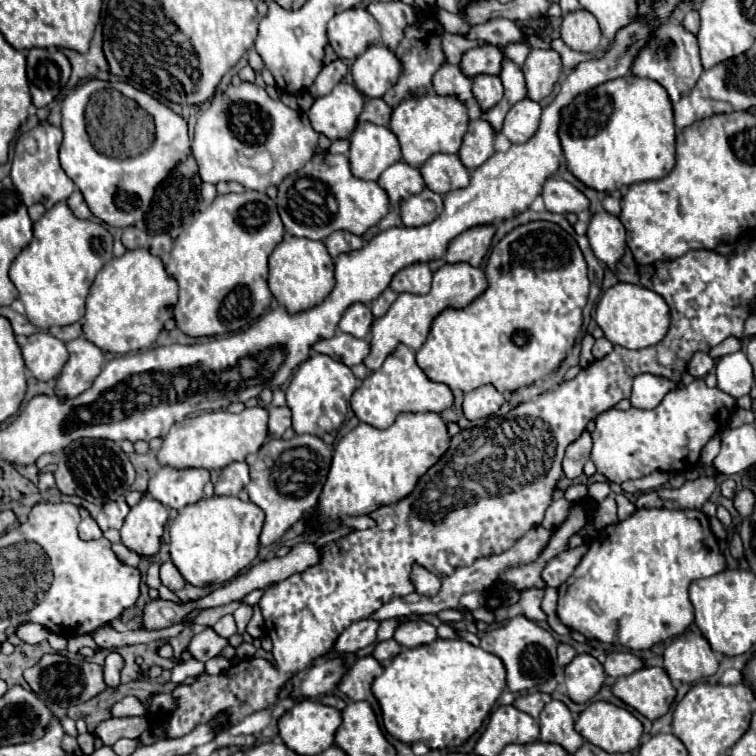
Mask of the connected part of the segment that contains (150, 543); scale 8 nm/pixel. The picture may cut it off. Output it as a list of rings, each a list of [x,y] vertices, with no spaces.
[[[148,494],[130,508],[124,526],[120,528],[122,542],[140,556],[154,556],[160,548],[160,538],[168,522],[168,508]]]

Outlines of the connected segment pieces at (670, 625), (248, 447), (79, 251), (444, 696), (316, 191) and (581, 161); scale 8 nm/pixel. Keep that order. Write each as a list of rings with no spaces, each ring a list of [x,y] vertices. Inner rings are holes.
[[[640,508],[636,510],[630,518],[618,522],[618,524],[612,524],[608,528],[604,528],[588,546],[588,552],[584,554],[584,558],[580,560],[580,564],[576,566],[576,570],[572,572],[572,576],[558,588],[558,618],[562,620],[564,626],[568,626],[570,630],[576,630],[588,638],[596,638],[598,642],[604,642],[604,644],[618,644],[618,646],[624,646],[628,650],[646,650],[646,648],[652,648],[654,644],[658,642],[664,642],[666,638],[672,638],[672,636],[678,636],[682,634],[692,622],[694,622],[694,608],[692,608],[692,602],[688,598],[688,586],[690,582],[694,582],[696,578],[706,578],[706,576],[712,576],[716,572],[722,572],[726,566],[724,566],[724,556],[718,548],[718,542],[710,530],[710,524],[708,524],[708,516],[700,510],[666,510],[666,508]]]
[[[260,406],[246,408],[240,414],[226,410],[206,412],[200,416],[188,416],[182,422],[176,422],[170,432],[164,436],[164,444],[156,454],[160,466],[172,468],[224,468],[232,462],[244,460],[248,454],[258,452],[268,434],[268,412]]]
[[[66,202],[48,210],[32,232],[30,244],[10,266],[10,280],[18,288],[26,318],[41,330],[74,324],[84,316],[90,282],[104,262],[112,258],[112,236],[102,224],[76,218]]]
[[[436,638],[430,644],[402,650],[372,684],[382,708],[384,728],[400,742],[422,742],[446,750],[462,746],[490,714],[506,686],[506,670],[498,656],[460,638]]]
[[[316,152],[300,172],[290,174],[278,186],[276,204],[286,230],[292,236],[304,236],[310,240],[324,240],[334,230],[350,230],[352,234],[362,236],[390,210],[388,194],[378,182],[356,178],[350,170],[350,160],[344,154],[332,152]]]
[[[634,74],[608,80],[566,106],[560,140],[568,170],[588,188],[612,192],[634,182],[660,180],[674,168],[676,140],[668,92]]]

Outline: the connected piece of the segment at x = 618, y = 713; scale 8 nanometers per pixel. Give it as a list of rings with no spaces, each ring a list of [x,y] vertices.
[[[592,702],[576,720],[576,730],[594,746],[614,754],[630,752],[640,744],[642,722],[626,708],[610,702]]]

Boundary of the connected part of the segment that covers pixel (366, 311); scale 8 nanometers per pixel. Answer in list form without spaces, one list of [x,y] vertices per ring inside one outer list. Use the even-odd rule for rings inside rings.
[[[352,304],[344,314],[338,324],[338,328],[346,334],[352,334],[354,338],[368,338],[370,326],[372,326],[372,312],[366,304]]]

